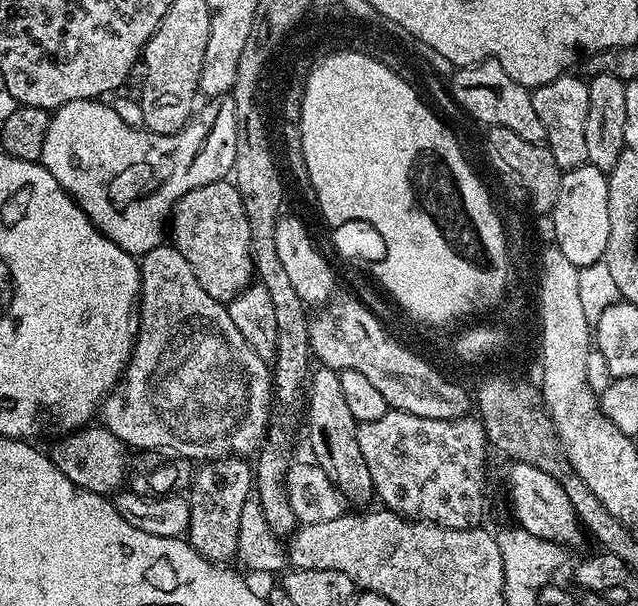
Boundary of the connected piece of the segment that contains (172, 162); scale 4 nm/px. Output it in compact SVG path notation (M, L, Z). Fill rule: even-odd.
M220 96L204 103L178 134L154 134L149 129L125 123L106 101L89 98L73 100L51 114L39 162L83 209L85 216L89 216L91 223L113 240L113 244L117 244L117 248L136 256L148 254L153 248L164 245L165 231L175 202L193 188L224 181L234 168L238 130L234 100L231 96Z

